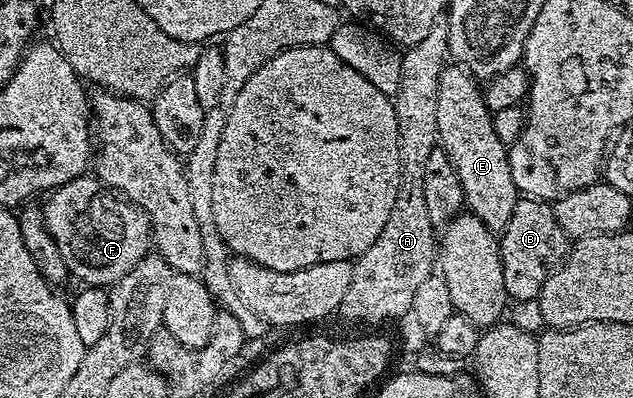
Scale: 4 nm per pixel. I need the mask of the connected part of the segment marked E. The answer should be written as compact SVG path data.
M446 65L438 78L438 131L440 150L447 153L451 165L461 182L461 188L465 194L465 207L487 225L494 233L504 231L507 221L511 221L511 213L515 211L515 205L519 198L519 192L515 181L511 177L511 165L506 143L497 136L493 129L491 112L485 104L485 96L478 80L460 65Z

